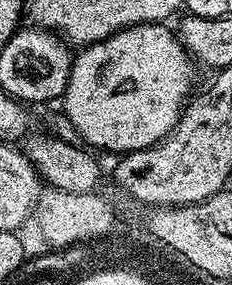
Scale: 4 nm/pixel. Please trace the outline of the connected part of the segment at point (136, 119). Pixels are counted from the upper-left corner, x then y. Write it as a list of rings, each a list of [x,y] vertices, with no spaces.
[[[164,23],[136,24],[113,33],[97,44],[84,45],[74,55],[63,105],[70,126],[86,140],[84,143],[90,149],[102,148],[105,152],[116,154],[138,152],[159,143],[173,131],[194,91],[195,61],[182,46],[178,33],[165,27],[169,26]]]

